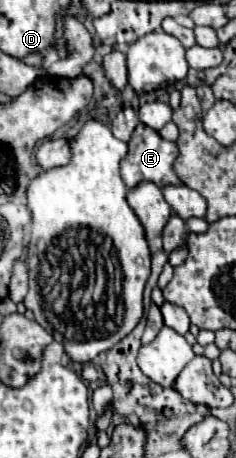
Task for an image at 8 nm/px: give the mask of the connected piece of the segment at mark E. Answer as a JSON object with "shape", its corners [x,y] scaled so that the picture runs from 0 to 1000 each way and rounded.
{"shape":[[[589,271],[547,306],[547,336],[513,349],[513,389],[547,410],[564,410],[572,402],[589,402],[606,393],[657,397],[674,410],[716,406],[716,402],[775,402],[758,393],[758,384],[733,376],[733,354],[750,341],[758,341],[758,328],[750,328],[742,310],[691,306],[665,284],[614,275],[614,271]]]}

